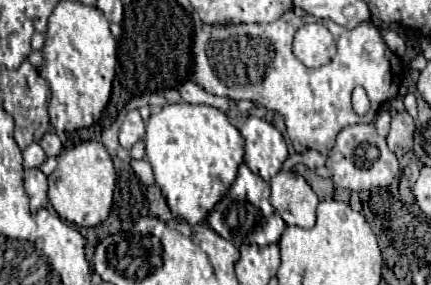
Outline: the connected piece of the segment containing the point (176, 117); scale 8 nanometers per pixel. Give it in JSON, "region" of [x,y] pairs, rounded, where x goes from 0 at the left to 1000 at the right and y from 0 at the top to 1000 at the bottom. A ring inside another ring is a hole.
{"region":[[[406,361],[383,368],[336,439],[336,509],[341,509],[341,558],[355,586],[360,642],[374,656],[397,740],[439,782],[476,782],[480,747],[494,719],[527,677],[531,649],[550,614],[550,586],[564,565],[564,481],[559,467],[531,432],[527,404],[490,368],[439,368],[439,361]]]}

